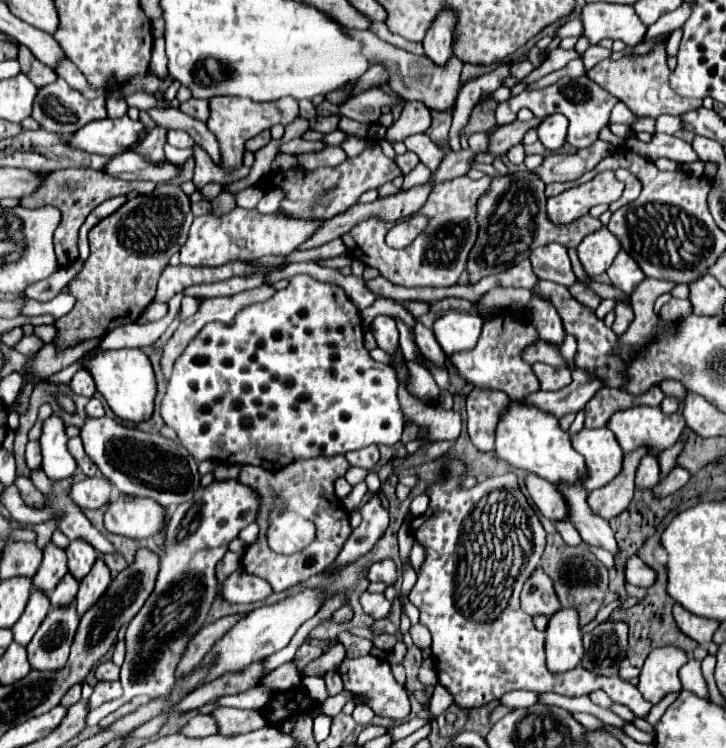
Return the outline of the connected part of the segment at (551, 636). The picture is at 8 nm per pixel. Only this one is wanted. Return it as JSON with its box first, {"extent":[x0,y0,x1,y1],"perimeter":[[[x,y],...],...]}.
{"extent":[546,609,584,671],"perimeter":[[[574,609],[556,611],[546,627],[546,665],[550,671],[568,671],[580,665],[584,655],[582,631]]]}

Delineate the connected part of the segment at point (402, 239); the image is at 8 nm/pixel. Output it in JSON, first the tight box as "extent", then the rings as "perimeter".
{"extent":[386,215,426,247],"perimeter":[[[412,215],[406,221],[396,223],[388,235],[386,235],[386,243],[390,247],[402,247],[402,245],[410,245],[424,229],[426,229],[426,215]]]}

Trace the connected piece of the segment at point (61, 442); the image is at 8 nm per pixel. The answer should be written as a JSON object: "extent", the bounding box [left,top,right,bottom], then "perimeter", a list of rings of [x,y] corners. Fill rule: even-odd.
{"extent":[42,415,76,479],"perimeter":[[[50,415],[42,423],[42,471],[50,479],[64,479],[76,471],[76,461],[68,451],[68,435],[66,423],[58,415]]]}

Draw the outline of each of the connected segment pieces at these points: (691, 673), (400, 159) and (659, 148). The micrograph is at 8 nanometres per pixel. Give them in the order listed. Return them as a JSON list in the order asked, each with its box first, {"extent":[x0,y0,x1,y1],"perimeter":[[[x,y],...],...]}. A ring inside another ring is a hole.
[{"extent":[680,659,708,697],"perimeter":[[[690,659],[682,669],[680,669],[680,681],[682,681],[682,689],[696,693],[698,697],[708,697],[708,689],[706,689],[706,681],[700,673],[700,661]]]},{"extent":[396,151,420,175],"perimeter":[[[406,151],[404,155],[396,155],[396,165],[402,169],[402,173],[406,175],[406,173],[410,173],[414,167],[416,167],[416,163],[418,163],[420,159],[418,159],[418,155],[416,153],[412,153],[412,151]]]},{"extent":[626,135,698,165],"perimeter":[[[652,135],[652,141],[644,143],[644,141],[638,141],[636,137],[628,139],[626,141],[626,147],[630,151],[634,151],[636,155],[642,155],[650,161],[656,161],[658,157],[666,157],[666,159],[672,159],[680,165],[686,165],[686,163],[694,163],[698,161],[698,155],[692,151],[692,145],[682,141],[680,137],[676,135]]]}]

